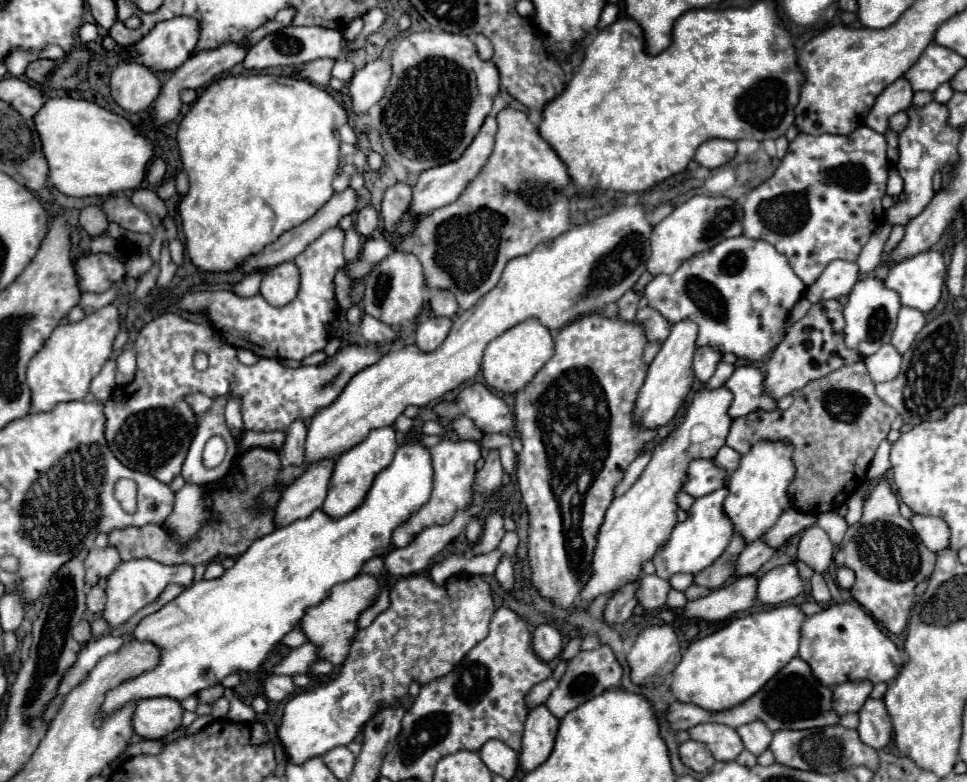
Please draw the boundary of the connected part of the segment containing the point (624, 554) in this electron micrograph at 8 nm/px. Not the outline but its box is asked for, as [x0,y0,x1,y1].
[581,386,733,602]

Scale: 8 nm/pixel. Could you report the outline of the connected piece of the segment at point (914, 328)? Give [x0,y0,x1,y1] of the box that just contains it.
[891,306,925,354]

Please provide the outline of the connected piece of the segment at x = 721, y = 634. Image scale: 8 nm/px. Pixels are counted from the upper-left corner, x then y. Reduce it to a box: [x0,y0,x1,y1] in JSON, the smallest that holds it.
[673,604,807,712]

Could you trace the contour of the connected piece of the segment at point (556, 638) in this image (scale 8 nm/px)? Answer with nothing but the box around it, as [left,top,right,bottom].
[531,624,563,662]

